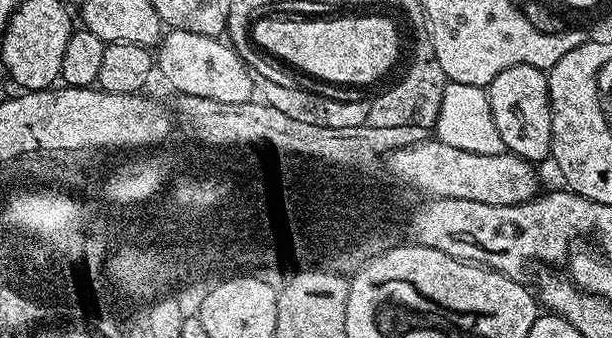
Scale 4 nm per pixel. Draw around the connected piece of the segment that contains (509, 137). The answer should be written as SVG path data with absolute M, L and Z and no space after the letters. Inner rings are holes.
M526 65L507 67L495 75L495 79L487 86L487 92L495 128L499 131L499 139L503 139L506 150L530 163L548 162L553 151L553 136L546 70Z

